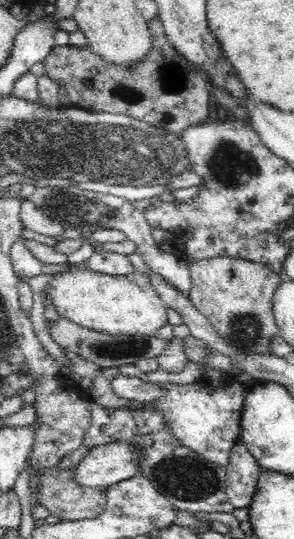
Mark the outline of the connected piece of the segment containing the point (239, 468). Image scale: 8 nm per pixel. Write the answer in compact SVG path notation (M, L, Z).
M239 441L230 450L230 460L226 470L226 494L235 508L250 506L254 498L258 474L261 466L250 451Z

